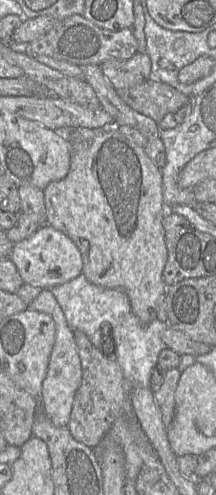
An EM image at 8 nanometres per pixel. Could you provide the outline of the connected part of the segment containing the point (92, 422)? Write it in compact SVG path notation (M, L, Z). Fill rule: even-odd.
M75 330L73 333L81 362L82 380L75 394L68 428L76 441L93 449L123 413L123 405L127 398L125 380L115 352L105 355L83 332Z

